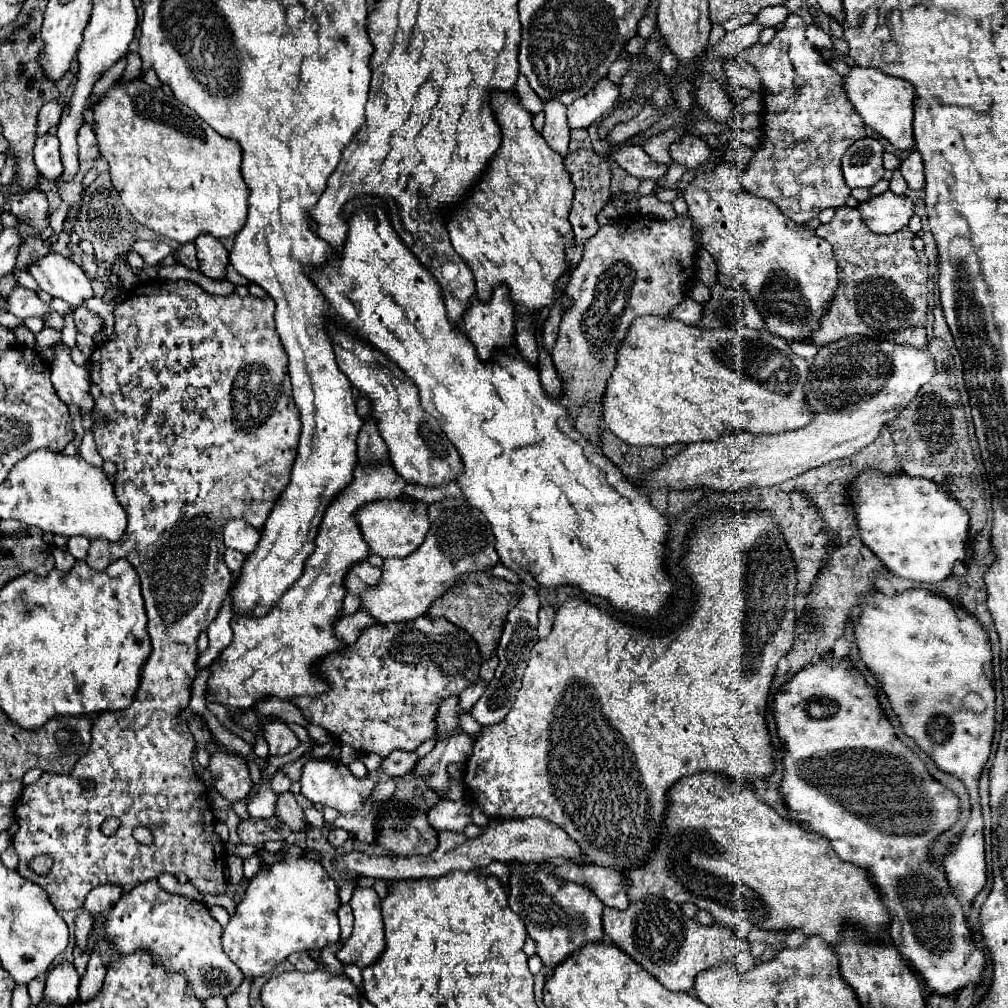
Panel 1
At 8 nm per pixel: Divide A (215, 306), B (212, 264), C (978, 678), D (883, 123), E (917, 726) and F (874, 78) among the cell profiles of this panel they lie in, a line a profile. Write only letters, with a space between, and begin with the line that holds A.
A
B
C E
D F

